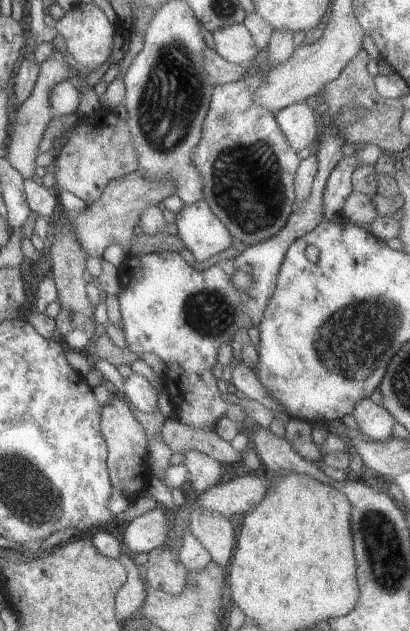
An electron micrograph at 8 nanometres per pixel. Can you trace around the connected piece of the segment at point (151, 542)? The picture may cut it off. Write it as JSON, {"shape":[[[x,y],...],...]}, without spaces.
{"shape":[[[162,505],[133,519],[123,532],[123,549],[132,557],[149,552],[166,541],[169,520]]]}

